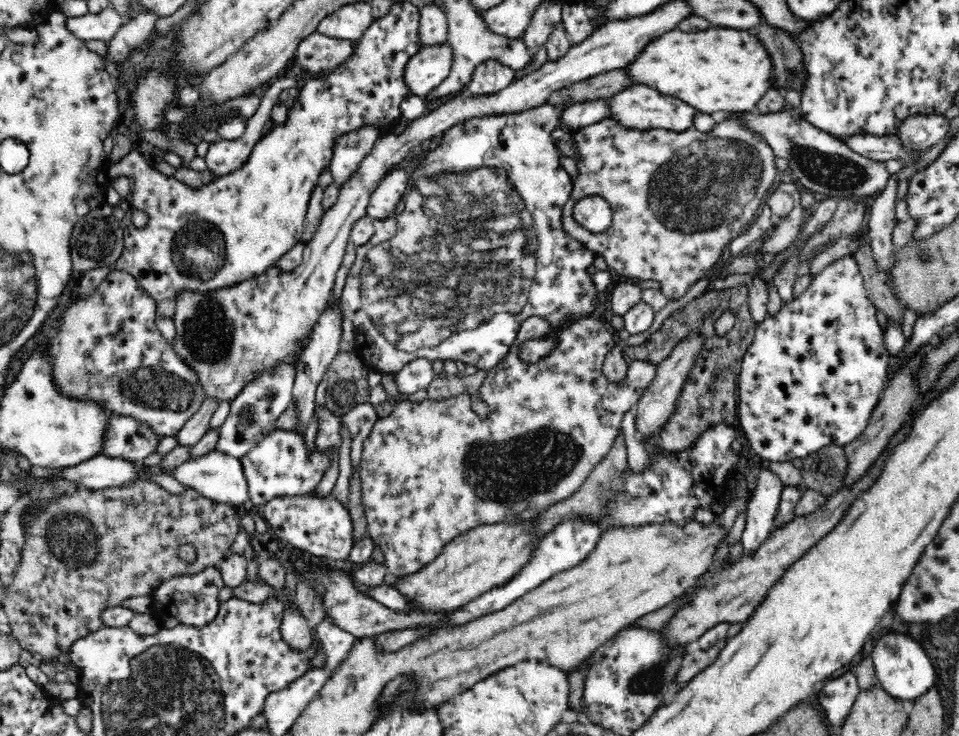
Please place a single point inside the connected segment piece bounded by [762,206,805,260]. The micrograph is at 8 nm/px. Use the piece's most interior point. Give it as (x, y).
(786, 231)

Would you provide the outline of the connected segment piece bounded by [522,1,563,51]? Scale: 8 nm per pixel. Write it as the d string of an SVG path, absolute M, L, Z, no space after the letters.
M551 1L540 4L534 10L535 14L522 34L522 40L531 50L536 51L548 41L554 26L562 21L562 10L562 5Z

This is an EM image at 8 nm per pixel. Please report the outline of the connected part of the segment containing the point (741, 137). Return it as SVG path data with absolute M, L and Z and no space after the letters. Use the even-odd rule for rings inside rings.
M606 118L597 124L592 124L586 128L572 130L572 139L575 142L578 152L583 158L583 163L577 163L579 166L579 177L574 179L574 188L568 202L563 206L562 223L566 232L575 240L577 244L586 246L588 251L592 252L594 257L602 257L607 264L607 268L616 270L618 274L628 277L629 280L652 280L658 284L660 292L670 301L684 296L684 293L692 286L699 278L705 276L706 272L713 266L722 253L724 248L729 246L730 242L734 240L741 232L744 232L754 220L754 214L761 210L760 206L765 204L764 196L772 184L774 184L774 176L777 170L774 167L774 158L772 149L755 134L750 134L749 130L739 127L738 121L719 121L712 132L700 132L696 128L688 128L686 132L676 132L665 128L649 128L648 130L638 130L636 128L628 128L621 124L614 118ZM600 195L606 199L606 202L611 206L612 218L611 224L602 232L592 232L586 230L584 226L578 224L573 217L573 208L576 202L582 200L585 196Z

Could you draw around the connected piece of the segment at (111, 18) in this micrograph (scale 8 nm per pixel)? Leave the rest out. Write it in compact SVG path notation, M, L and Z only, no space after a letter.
M112 7L100 14L84 14L80 17L70 17L67 26L73 34L82 41L101 40L108 43L116 31L124 25L122 16Z

